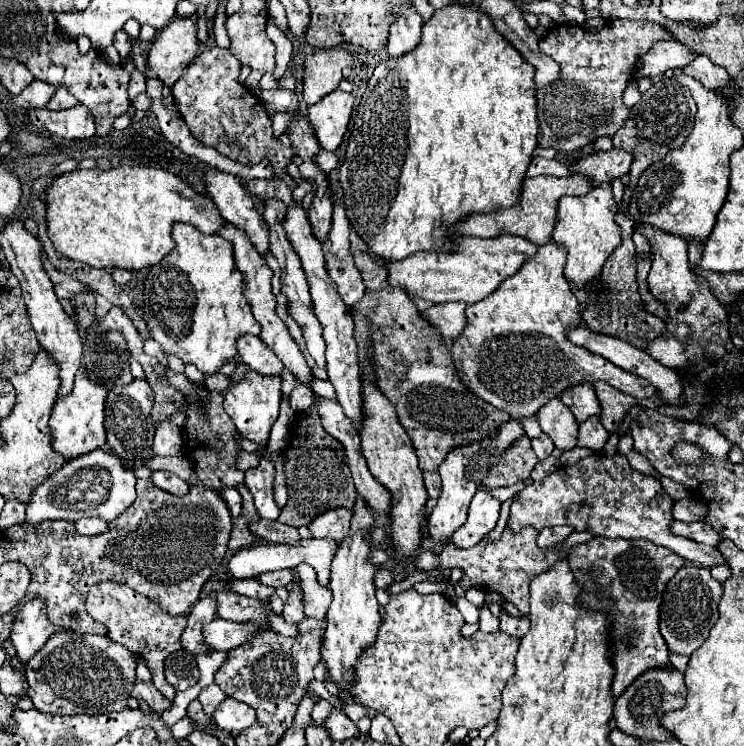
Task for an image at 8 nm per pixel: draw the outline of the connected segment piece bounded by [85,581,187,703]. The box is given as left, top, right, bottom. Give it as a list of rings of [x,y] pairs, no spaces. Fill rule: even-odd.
[[[105,581],[105,583],[97,583],[95,587],[89,589],[87,601],[85,601],[87,613],[95,619],[101,621],[109,633],[107,637],[113,639],[115,643],[125,645],[129,651],[133,651],[135,655],[143,657],[153,673],[153,683],[157,687],[157,691],[173,703],[175,699],[175,689],[165,681],[163,675],[163,659],[181,649],[181,633],[187,627],[187,617],[169,617],[165,611],[157,609],[157,605],[149,603],[147,597],[141,597],[139,593],[133,593],[133,589],[125,587],[125,585],[117,585],[115,581]]]

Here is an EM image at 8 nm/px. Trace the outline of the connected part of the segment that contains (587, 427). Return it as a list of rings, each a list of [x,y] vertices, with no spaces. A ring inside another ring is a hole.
[[[591,417],[589,421],[581,423],[579,427],[579,445],[589,447],[593,451],[603,451],[605,443],[609,439],[609,431],[601,425],[599,417]]]

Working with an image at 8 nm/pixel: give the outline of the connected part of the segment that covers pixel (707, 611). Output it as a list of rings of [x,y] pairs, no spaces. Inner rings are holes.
[[[687,565],[681,571],[675,573],[675,577],[667,583],[667,589],[663,593],[661,601],[661,635],[667,641],[671,653],[679,655],[691,655],[695,649],[701,647],[701,643],[709,637],[711,627],[715,625],[719,613],[717,613],[717,603],[721,599],[721,583],[715,581],[705,567],[697,565]]]

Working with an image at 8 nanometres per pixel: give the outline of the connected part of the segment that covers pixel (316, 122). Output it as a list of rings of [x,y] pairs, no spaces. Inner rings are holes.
[[[335,89],[321,103],[309,107],[309,123],[315,129],[315,137],[325,151],[335,151],[347,131],[347,123],[353,109],[353,95]]]

